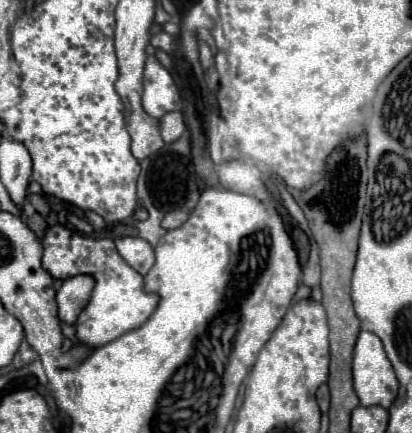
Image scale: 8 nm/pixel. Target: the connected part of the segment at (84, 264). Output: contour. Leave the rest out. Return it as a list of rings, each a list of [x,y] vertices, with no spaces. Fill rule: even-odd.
[[[51,226],[43,238],[43,268],[53,278],[71,278],[77,274],[93,274],[97,284],[89,304],[77,318],[77,338],[87,346],[103,346],[121,334],[139,328],[155,310],[159,296],[143,290],[143,276],[135,272],[119,256],[111,238],[87,238],[63,226]]]

